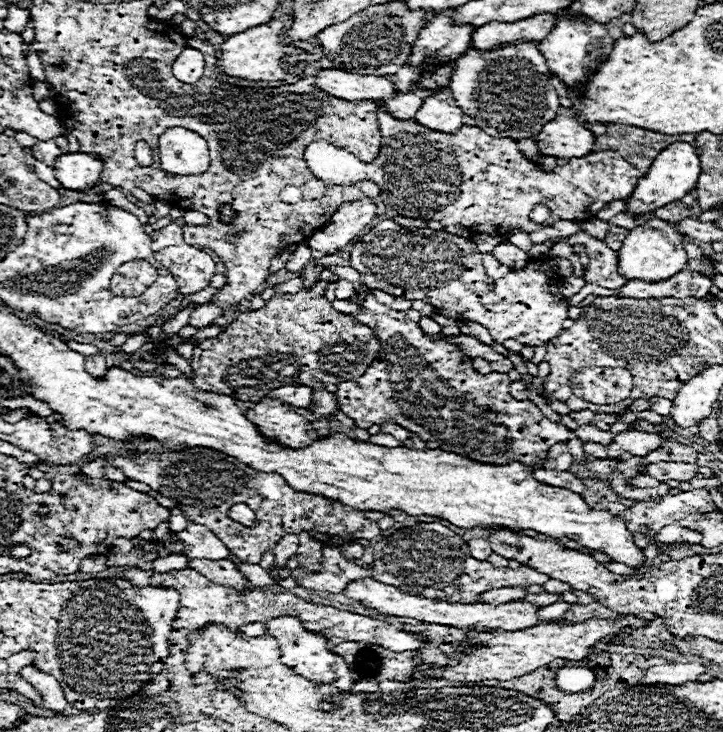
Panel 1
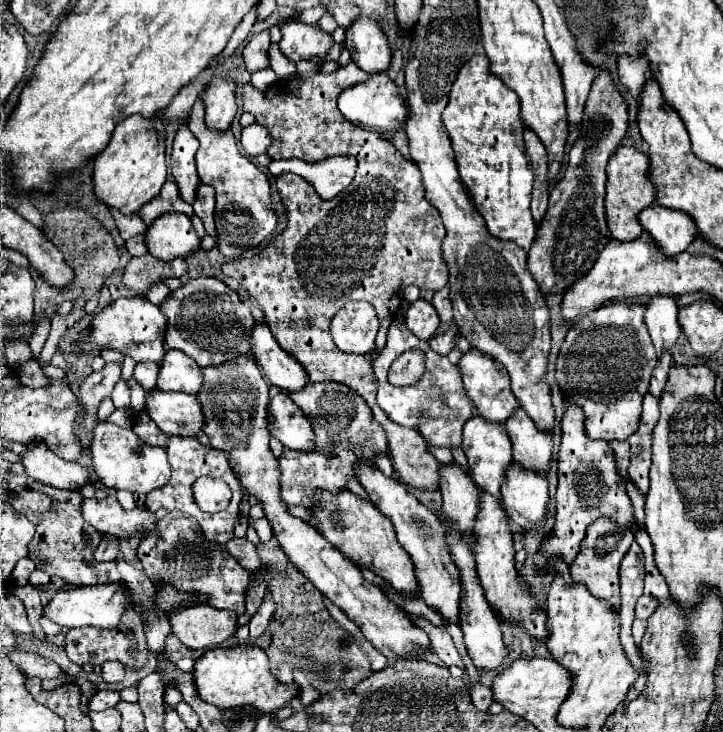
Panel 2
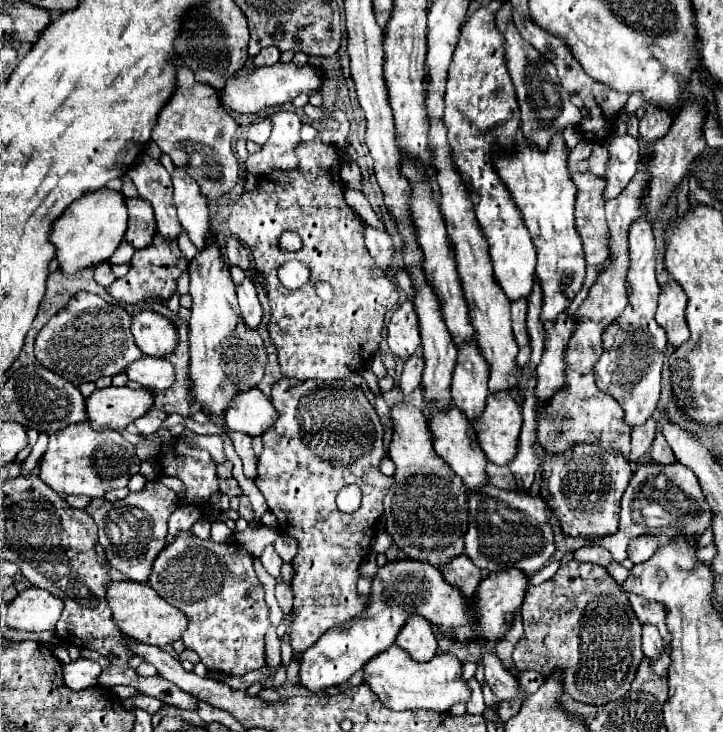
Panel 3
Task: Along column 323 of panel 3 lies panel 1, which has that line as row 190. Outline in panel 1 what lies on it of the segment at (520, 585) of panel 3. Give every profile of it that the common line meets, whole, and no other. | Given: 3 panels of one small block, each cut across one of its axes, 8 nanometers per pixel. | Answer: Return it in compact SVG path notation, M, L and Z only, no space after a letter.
M674 142L672 146L668 146L668 150L662 150L658 154L656 162L652 162L646 176L638 182L636 194L632 194L632 198L628 198L628 210L626 212L644 214L644 212L652 212L656 208L662 208L674 200L684 198L692 188L696 188L700 174L702 174L702 168L700 168L696 148L686 144L686 142Z

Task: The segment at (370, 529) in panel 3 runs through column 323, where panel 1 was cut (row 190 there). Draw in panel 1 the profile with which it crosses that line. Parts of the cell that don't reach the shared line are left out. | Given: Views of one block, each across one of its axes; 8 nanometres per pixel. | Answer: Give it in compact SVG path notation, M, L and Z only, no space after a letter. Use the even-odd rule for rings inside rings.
M378 102L378 124L382 126L382 150L378 158L370 164L361 162L344 148L332 146L330 142L312 142L306 152L306 164L316 178L326 184L354 184L358 180L372 180L380 186L380 200L386 208L398 216L420 218L420 220L438 220L444 226L462 224L470 228L474 234L490 234L502 236L512 230L534 232L546 226L552 226L558 220L590 220L598 210L602 210L612 200L622 200L632 196L640 178L644 178L642 170L630 166L620 154L614 150L592 152L582 158L570 158L568 164L556 166L554 172L544 172L538 164L526 160L512 138L492 138L478 126L462 126L456 134L444 134L436 130L428 130L426 126L414 120L396 120L384 110L384 102ZM546 204L552 210L552 216L544 224L536 224L530 220L530 212L538 206Z

